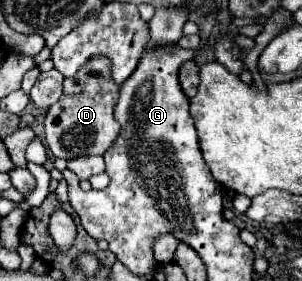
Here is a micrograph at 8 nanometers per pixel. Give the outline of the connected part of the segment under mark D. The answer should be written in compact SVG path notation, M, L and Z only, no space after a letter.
M107 58L87 60L83 68L63 82L63 96L45 116L45 138L55 158L73 160L91 154L103 154L119 134L119 122L113 116L119 100L119 86L111 80L111 62Z

